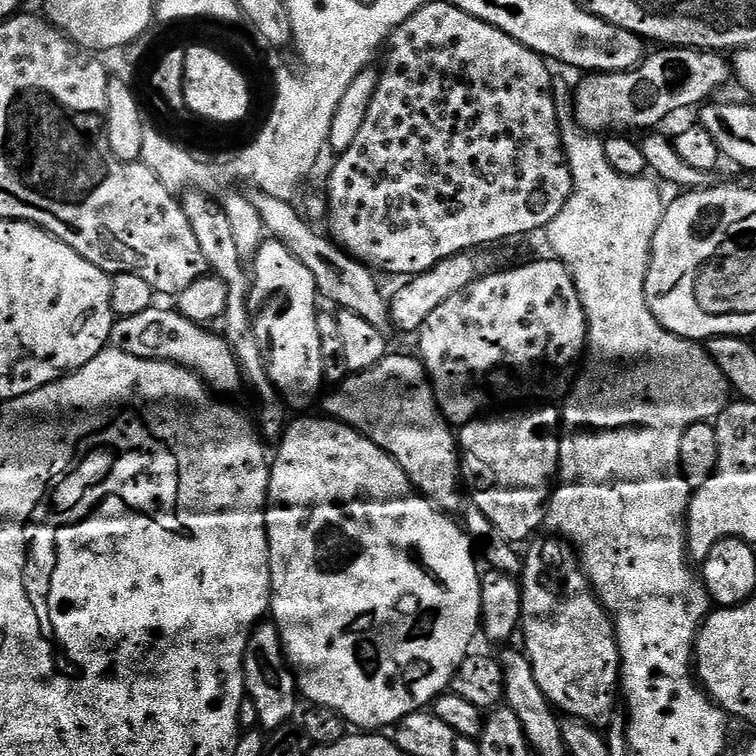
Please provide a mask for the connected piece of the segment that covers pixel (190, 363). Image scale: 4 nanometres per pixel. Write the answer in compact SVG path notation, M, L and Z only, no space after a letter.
M153 306L142 310L142 314L119 317L112 326L111 347L134 358L167 360L170 364L180 364L196 373L213 393L221 397L234 395L240 387L243 389L246 381L240 363L223 335L211 327L190 322L190 318L168 308Z

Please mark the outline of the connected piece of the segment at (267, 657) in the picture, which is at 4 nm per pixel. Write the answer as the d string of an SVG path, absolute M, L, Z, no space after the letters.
M275 623L257 624L256 629L252 631L252 637L248 639L244 655L244 690L247 699L252 700L258 710L261 729L283 729L287 725L284 723L296 712L296 700L298 701L296 674L284 654L284 644L280 640L280 632L276 629Z

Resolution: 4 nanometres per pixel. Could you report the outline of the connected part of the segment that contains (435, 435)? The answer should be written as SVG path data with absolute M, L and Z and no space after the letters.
M389 354L372 368L349 374L331 389L332 393L329 391L323 397L322 405L331 419L361 432L394 458L419 495L425 496L440 511L456 514L462 508L462 456L458 451L458 440L436 404L436 393L432 390L428 372L423 363L412 356Z

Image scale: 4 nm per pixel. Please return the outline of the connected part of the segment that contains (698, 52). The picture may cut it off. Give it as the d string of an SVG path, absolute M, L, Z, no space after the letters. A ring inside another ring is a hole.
M664 46L653 54L645 55L643 61L636 65L635 68L631 68L628 72L593 72L583 77L584 81L579 85L578 83L574 88L574 99L572 101L572 109L576 111L575 120L581 124L582 127L588 132L594 132L597 134L607 133L609 130L632 130L628 128L648 128L644 130L656 130L660 123L663 122L667 116L672 116L675 112L680 112L683 108L693 108L693 110L699 109L705 102L711 101L712 96L724 83L729 79L730 81L734 76L734 69L730 63L727 55L721 54L716 50L705 50L703 48L677 48L675 46Z

